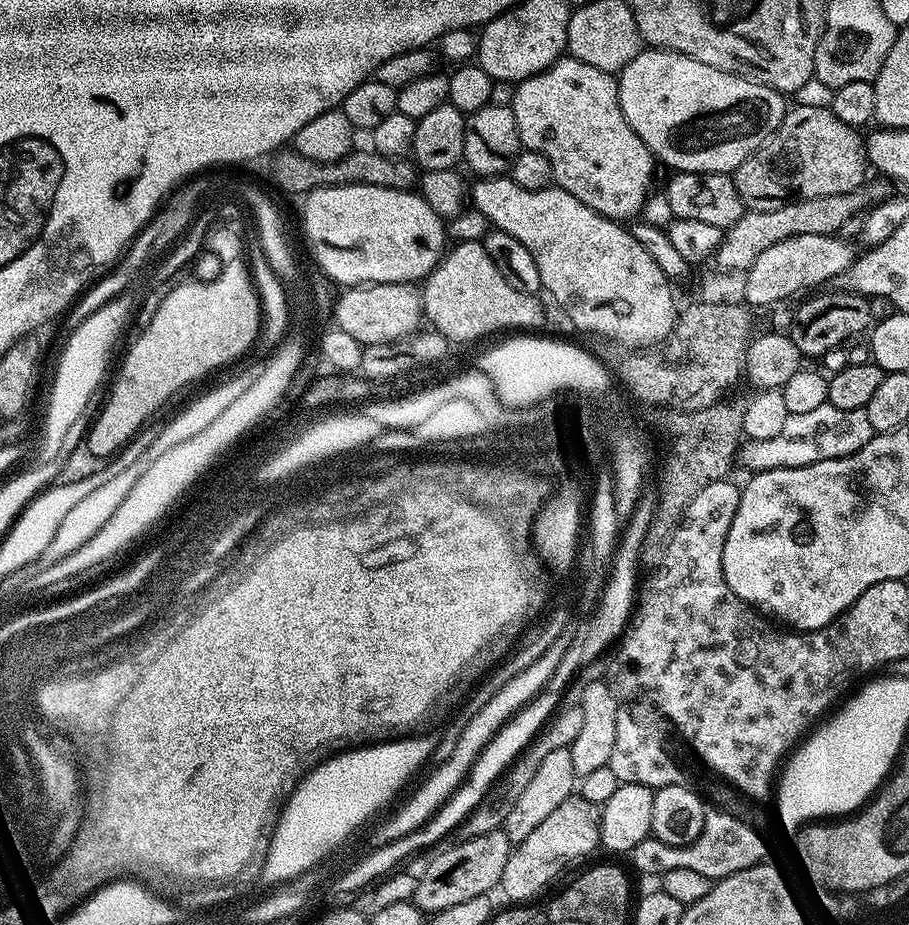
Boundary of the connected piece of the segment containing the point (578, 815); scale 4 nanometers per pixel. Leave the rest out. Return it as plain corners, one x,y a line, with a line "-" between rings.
573,794
558,806
558,810
550,813
542,823
530,833
522,843
511,849
506,870
502,870
499,891
508,892
509,901
528,902
532,896
532,888
539,884
548,884
567,864
580,860
591,854
600,843
600,808
586,802
580,795

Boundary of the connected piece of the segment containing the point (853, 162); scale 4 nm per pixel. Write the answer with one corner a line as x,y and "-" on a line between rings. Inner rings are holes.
800,104
789,107
776,133
762,145
759,152
736,168
734,179
738,186
738,198
742,198
747,211
761,212
778,210
778,206
787,204
789,200
822,198
826,194
850,194
854,189
864,187
864,175
870,172
870,165
866,140
860,135
857,129
846,126
842,118
835,116
831,107

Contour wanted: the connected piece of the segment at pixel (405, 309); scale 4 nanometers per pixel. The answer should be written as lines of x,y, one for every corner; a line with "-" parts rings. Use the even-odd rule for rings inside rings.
415,283
410,284
366,284
363,286
352,286
347,289
344,297
342,295
335,301
334,320
335,327
339,331
350,334
361,346
370,344
394,344
403,342
409,337
414,337
421,331
420,326
425,319
424,305
421,293

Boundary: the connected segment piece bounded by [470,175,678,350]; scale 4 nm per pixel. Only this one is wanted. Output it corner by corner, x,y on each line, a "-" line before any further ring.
507,175
480,178
470,188
470,200
475,211
486,214
493,229
510,234
534,254
543,291
556,299
556,304
572,319
576,328
605,336
625,344
628,350
652,350
663,345
672,334
678,319
678,307
672,297
673,285
658,270
658,262
632,237
623,223
600,216
590,206
578,202
574,194
564,188
553,186
537,192
522,190

